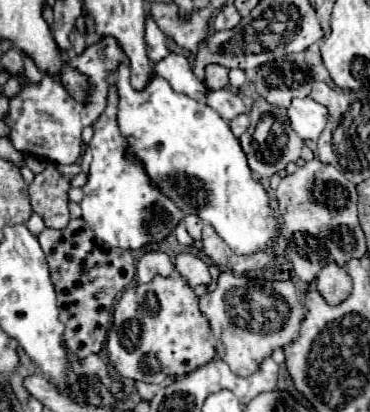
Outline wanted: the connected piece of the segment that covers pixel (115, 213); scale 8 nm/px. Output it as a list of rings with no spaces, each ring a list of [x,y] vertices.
[[[111,86],[107,108],[95,122],[93,126],[95,136],[89,142],[93,162],[87,176],[87,184],[83,186],[85,196],[81,200],[81,210],[83,220],[87,222],[87,226],[91,226],[91,230],[97,234],[99,240],[117,248],[139,250],[149,242],[163,240],[175,228],[175,224],[181,222],[183,214],[167,196],[163,196],[157,188],[149,184],[143,166],[137,164],[133,158],[125,156],[127,142],[117,128],[115,114],[117,114],[117,92]]]

